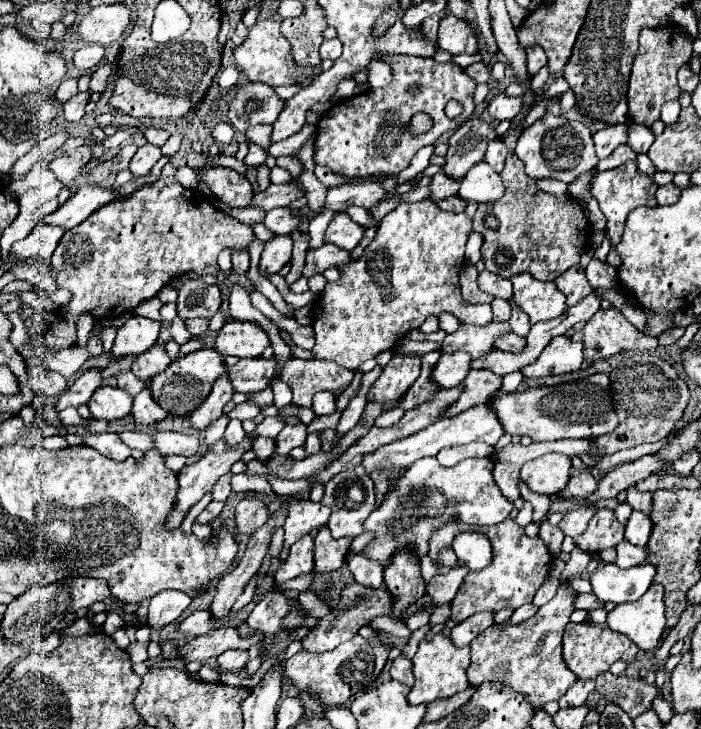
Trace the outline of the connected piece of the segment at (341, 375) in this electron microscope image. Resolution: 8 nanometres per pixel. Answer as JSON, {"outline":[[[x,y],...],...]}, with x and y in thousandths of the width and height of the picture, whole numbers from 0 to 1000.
{"outline":[[[414,491],[414,494],[402,502],[399,513],[385,521],[385,527],[394,524],[394,521],[408,524],[408,527],[414,529],[414,535],[417,535],[417,543],[419,543],[417,551],[425,554],[425,557],[431,557],[431,560],[445,560],[445,546],[448,546],[451,538],[459,538],[459,535],[468,535],[468,538],[474,538],[474,540],[488,538],[488,535],[494,535],[494,529],[502,524],[502,519],[505,519],[505,510],[499,510],[499,508],[494,508],[494,505],[488,505],[485,499],[476,499],[476,497]]]}

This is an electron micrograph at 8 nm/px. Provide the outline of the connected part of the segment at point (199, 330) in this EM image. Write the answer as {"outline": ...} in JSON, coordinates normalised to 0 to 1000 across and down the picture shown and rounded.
{"outline":[[[271,436],[271,439],[265,439],[265,450],[268,450],[268,455],[271,455],[277,464],[291,461],[294,453],[297,453],[297,439],[288,439],[288,436]]]}

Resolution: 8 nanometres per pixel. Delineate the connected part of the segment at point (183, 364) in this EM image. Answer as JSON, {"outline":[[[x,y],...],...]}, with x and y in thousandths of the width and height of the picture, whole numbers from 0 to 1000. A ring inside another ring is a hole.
{"outline":[[[288,477],[268,488],[245,494],[245,499],[237,505],[237,510],[231,510],[220,521],[214,521],[214,535],[217,535],[220,549],[245,571],[271,571],[297,546],[305,524],[320,513],[322,513],[320,491],[302,477]]]}

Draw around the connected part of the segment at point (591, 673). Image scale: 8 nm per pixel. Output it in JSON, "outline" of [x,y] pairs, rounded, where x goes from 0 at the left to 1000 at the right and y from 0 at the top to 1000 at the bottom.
{"outline":[[[813,853],[807,859],[802,886],[805,886],[802,897],[805,897],[807,914],[830,933],[850,930],[853,925],[867,922],[867,916],[879,905],[887,905],[887,908],[896,911],[896,908],[904,905],[904,900],[910,894],[910,886],[896,872],[887,872],[884,867],[870,864],[864,856],[845,856],[845,853],[825,853],[825,856]]]}

